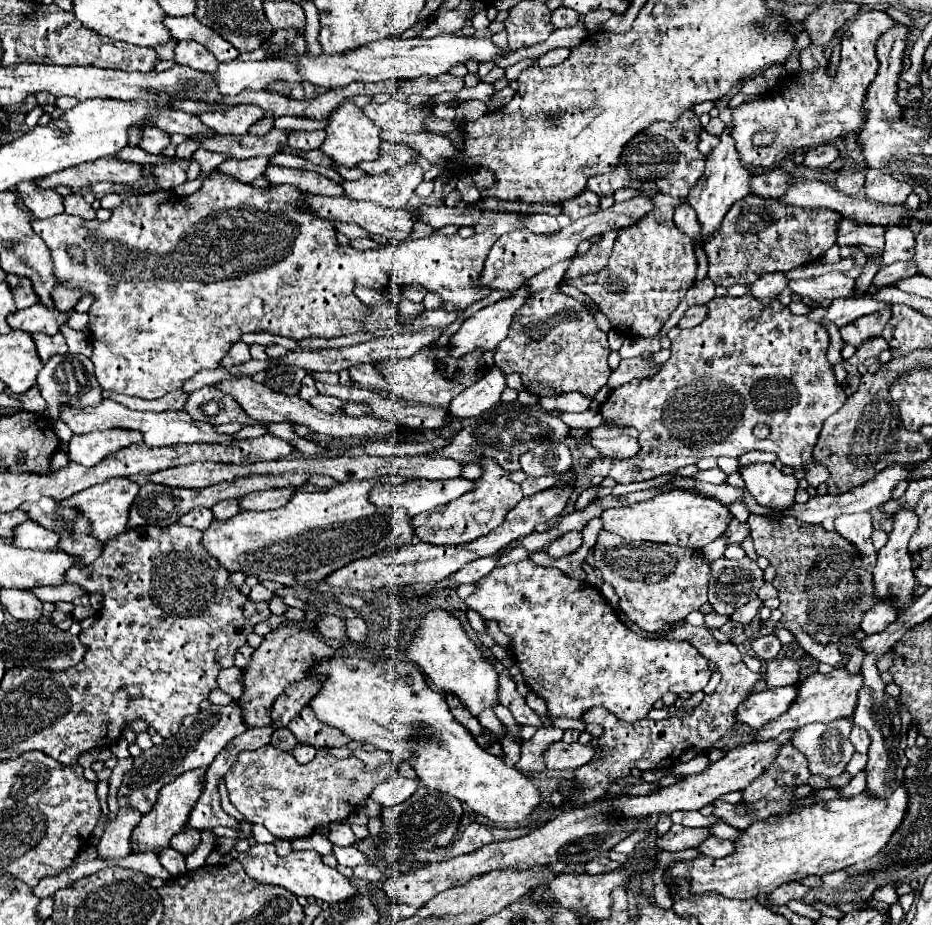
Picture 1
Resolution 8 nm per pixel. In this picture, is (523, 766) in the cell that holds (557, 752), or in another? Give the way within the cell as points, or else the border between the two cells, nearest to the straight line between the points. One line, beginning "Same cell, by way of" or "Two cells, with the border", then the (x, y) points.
Two cells, with the border (547, 769), (544, 758), (542, 757), (542, 751), (545, 751), (546, 747), (549, 747), (550, 743), (562, 741)

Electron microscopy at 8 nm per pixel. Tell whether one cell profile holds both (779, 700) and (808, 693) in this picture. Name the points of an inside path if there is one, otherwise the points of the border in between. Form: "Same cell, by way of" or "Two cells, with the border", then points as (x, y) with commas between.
Two cells, with the border (756, 731), (761, 731), (766, 725), (769, 725), (769, 722), (776, 721), (777, 718), (787, 713), (793, 702), (796, 702), (798, 685)

